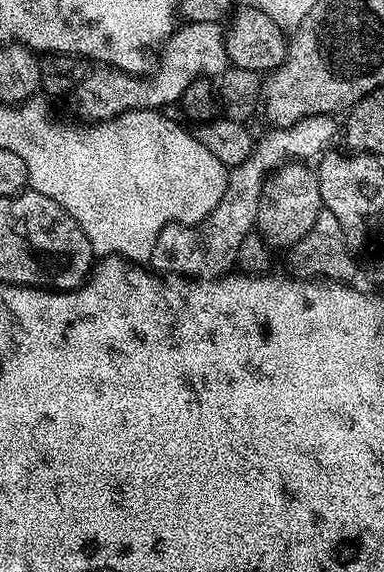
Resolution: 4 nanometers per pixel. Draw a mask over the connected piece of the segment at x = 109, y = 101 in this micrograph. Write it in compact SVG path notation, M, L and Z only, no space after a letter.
M185 23L178 26L160 48L160 55L161 60L158 63L156 60L148 77L131 75L108 65L94 66L94 71L86 73L71 92L76 118L101 123L128 111L165 109L168 103L176 104L180 100L187 85L202 77L220 77L231 66L225 44L225 27L221 23Z

